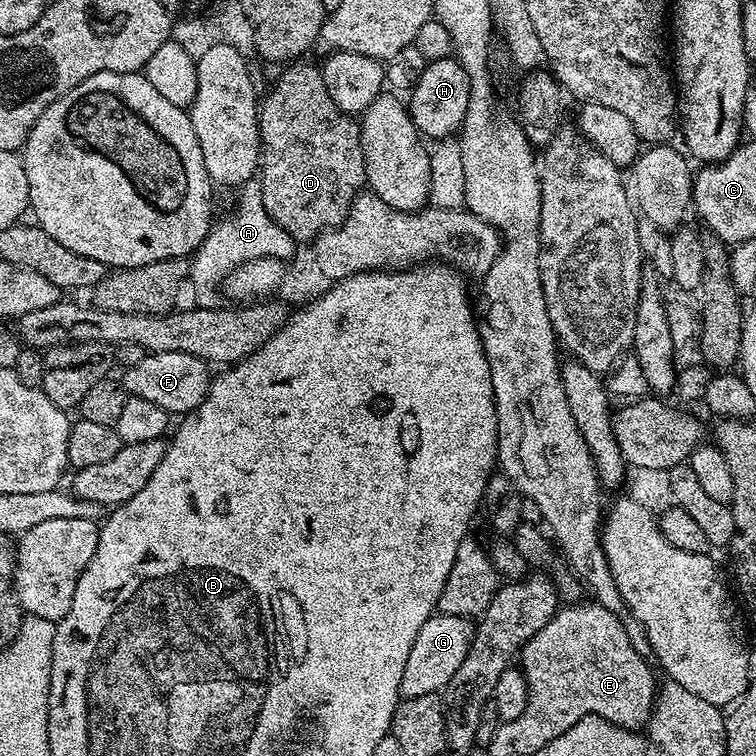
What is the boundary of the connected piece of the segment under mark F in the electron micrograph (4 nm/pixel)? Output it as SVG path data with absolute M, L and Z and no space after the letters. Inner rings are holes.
M150 352L134 366L124 368L122 383L129 396L146 398L146 402L155 402L169 414L190 414L206 398L210 383L210 365L194 354L181 352Z

